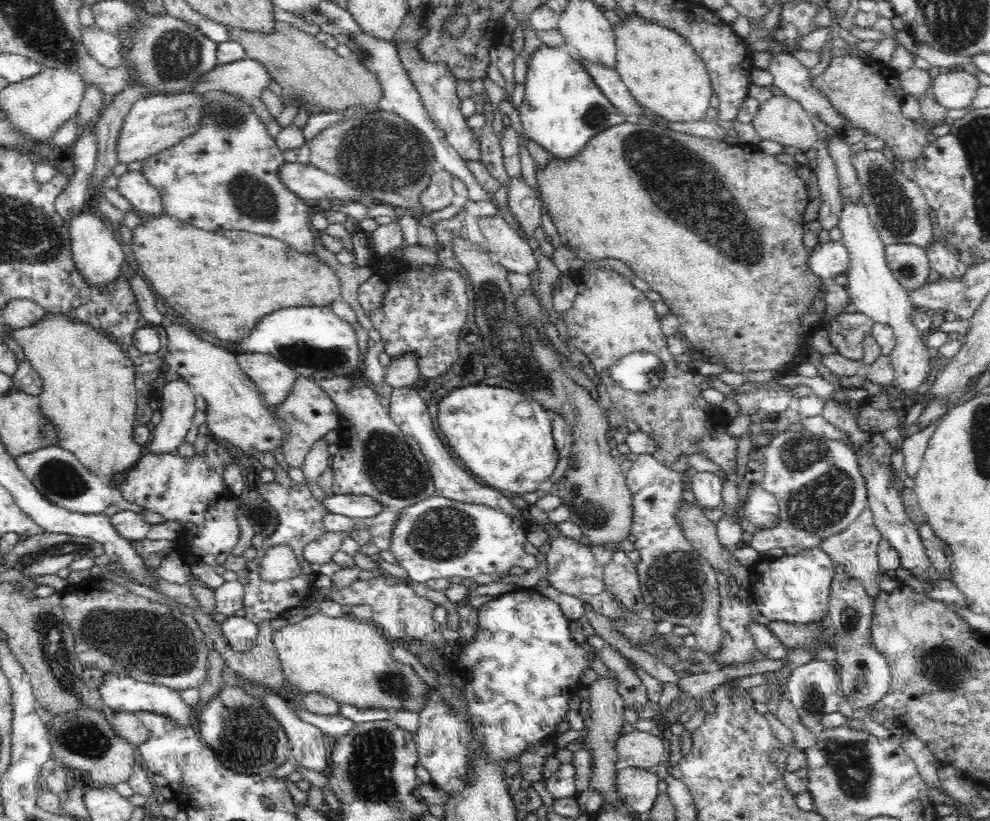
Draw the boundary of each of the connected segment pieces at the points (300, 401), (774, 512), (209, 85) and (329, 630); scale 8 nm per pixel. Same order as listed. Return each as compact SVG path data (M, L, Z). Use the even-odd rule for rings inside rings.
M299 376L286 400L280 405L273 406L273 410L283 422L283 430L287 432L281 451L291 467L300 468L312 445L328 432L340 428L339 411L335 403L313 379L304 376Z
M756 484L752 488L744 504L745 518L750 520L756 528L770 528L778 522L780 508L777 499L764 490L761 484Z
M248 58L227 65L216 65L198 77L192 85L193 92L199 95L212 90L222 90L240 96L252 106L258 116L262 117L262 122L268 123L272 117L260 95L271 81L271 74L265 65Z
M316 613L298 622L286 624L280 631L273 632L274 652L278 653L278 664L282 665L284 680L288 680L303 693L322 693L338 704L350 704L358 708L406 708L420 713L426 701L427 684L422 681L410 665L399 664L390 656L393 642L384 637L372 621L357 620L351 615L332 618Z

